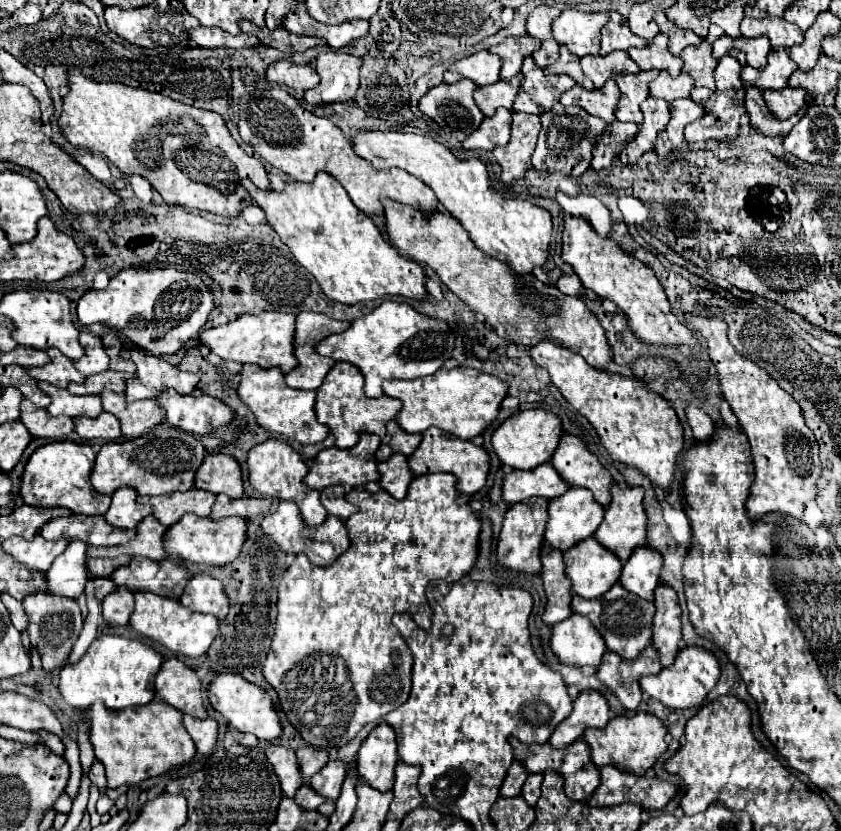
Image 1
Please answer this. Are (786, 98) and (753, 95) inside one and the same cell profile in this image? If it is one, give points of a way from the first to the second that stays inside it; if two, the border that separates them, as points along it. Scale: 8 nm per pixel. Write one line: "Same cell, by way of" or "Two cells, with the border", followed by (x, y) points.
Two cells, with the border (762, 92), (765, 103), (775, 119), (782, 121), (798, 114)

